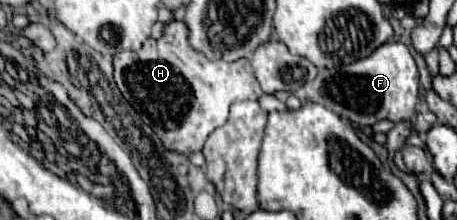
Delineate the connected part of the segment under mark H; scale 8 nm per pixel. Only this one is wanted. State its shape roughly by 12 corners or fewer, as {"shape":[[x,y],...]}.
{"shape":[[172,21],[114,55],[114,81],[162,145],[200,151],[236,101],[246,59],[210,61]]}

